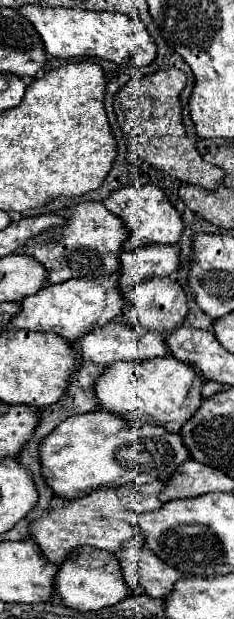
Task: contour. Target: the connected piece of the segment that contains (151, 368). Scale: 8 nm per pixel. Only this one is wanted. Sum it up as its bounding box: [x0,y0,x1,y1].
[95,355,203,433]

